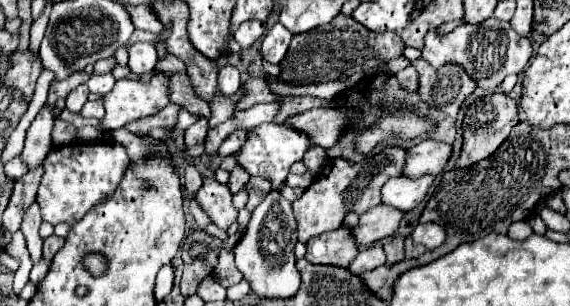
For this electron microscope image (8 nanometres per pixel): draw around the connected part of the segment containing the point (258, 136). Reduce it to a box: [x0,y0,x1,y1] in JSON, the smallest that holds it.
[237,122,313,188]

